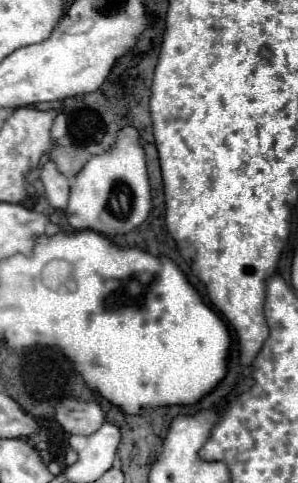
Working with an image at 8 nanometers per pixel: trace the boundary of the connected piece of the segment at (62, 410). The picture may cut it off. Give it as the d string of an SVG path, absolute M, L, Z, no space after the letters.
M77 399L61 401L57 405L55 419L71 435L91 435L105 423L103 411L97 403L77 401Z

